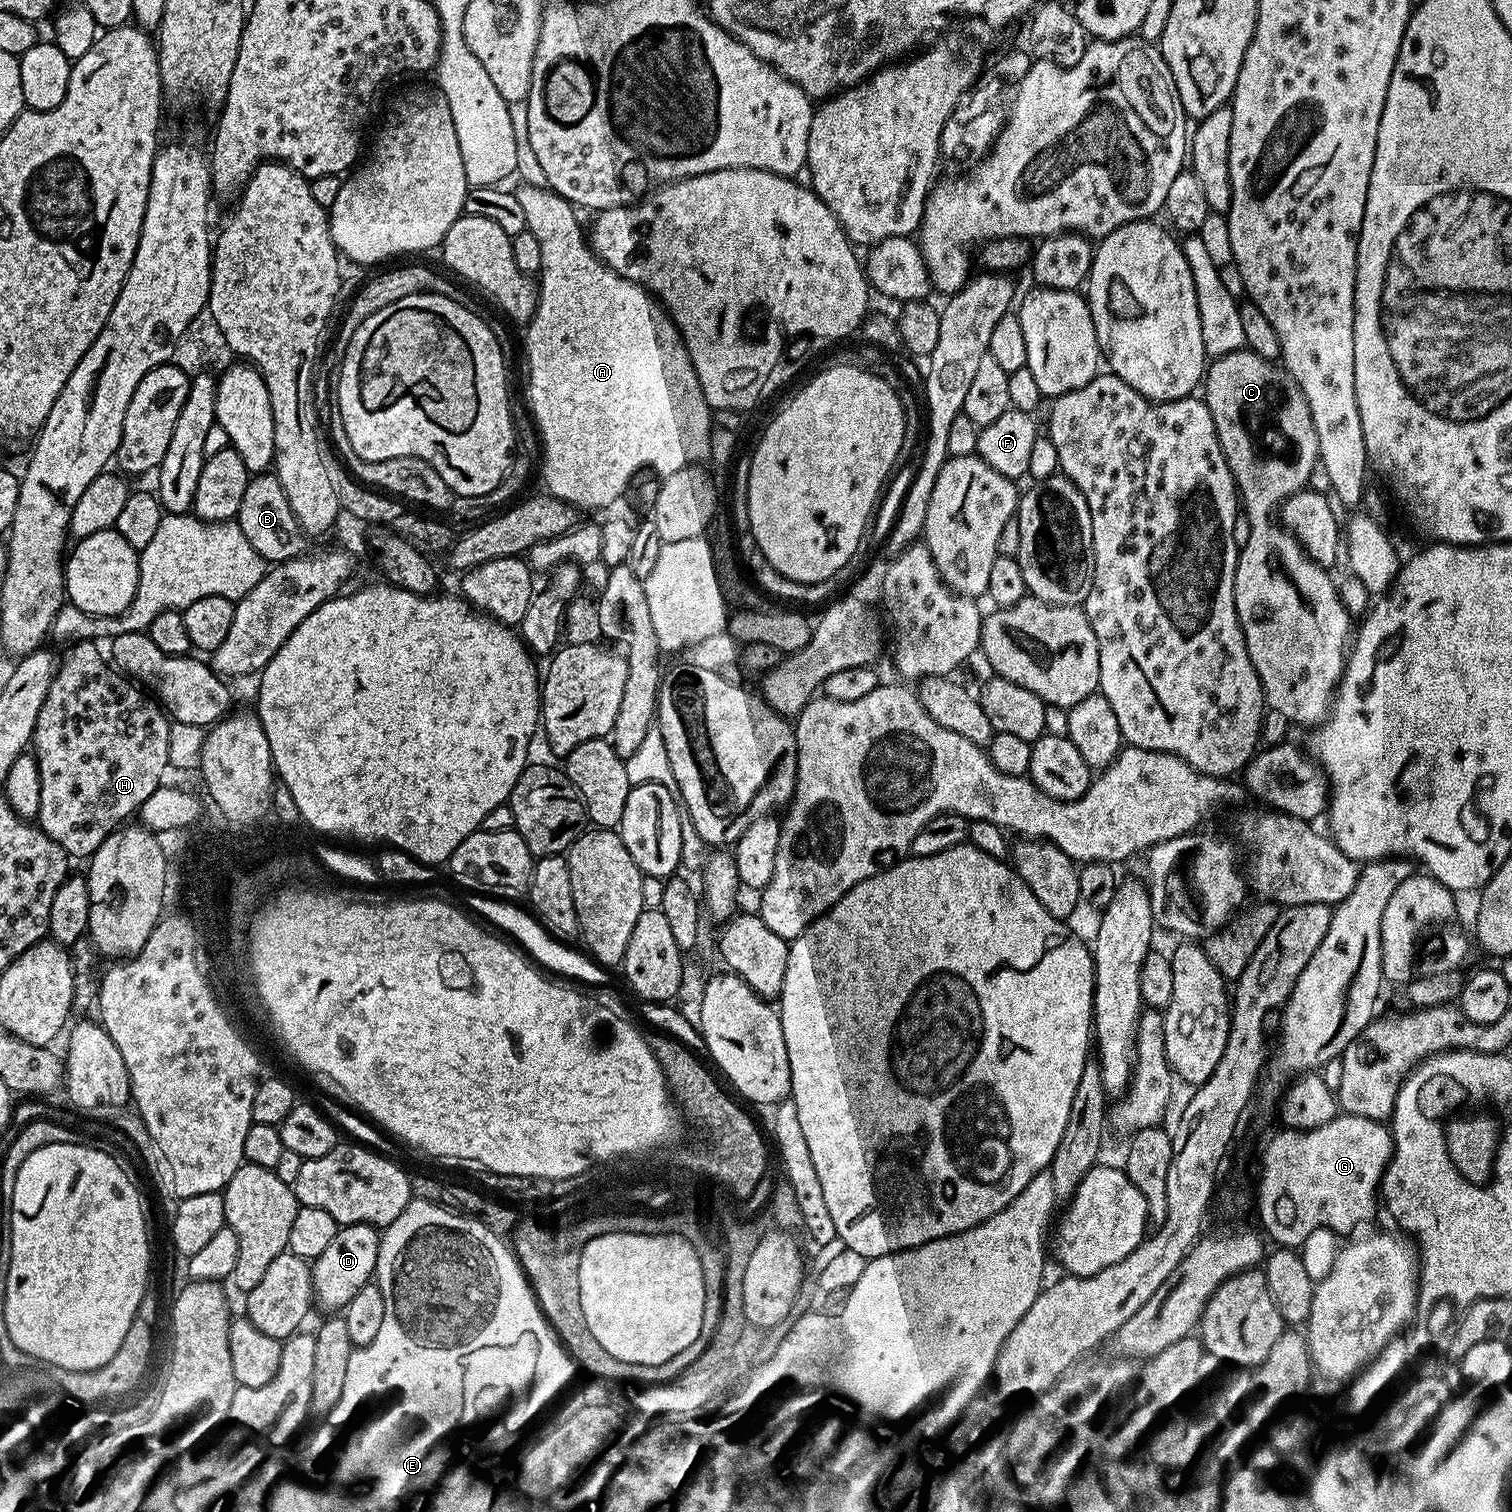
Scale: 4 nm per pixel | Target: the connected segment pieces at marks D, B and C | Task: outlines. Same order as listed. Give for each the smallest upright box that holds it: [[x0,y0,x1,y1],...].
[[311,1224,380,1314],[234,474,306,562],[1202,350,1354,726]]

